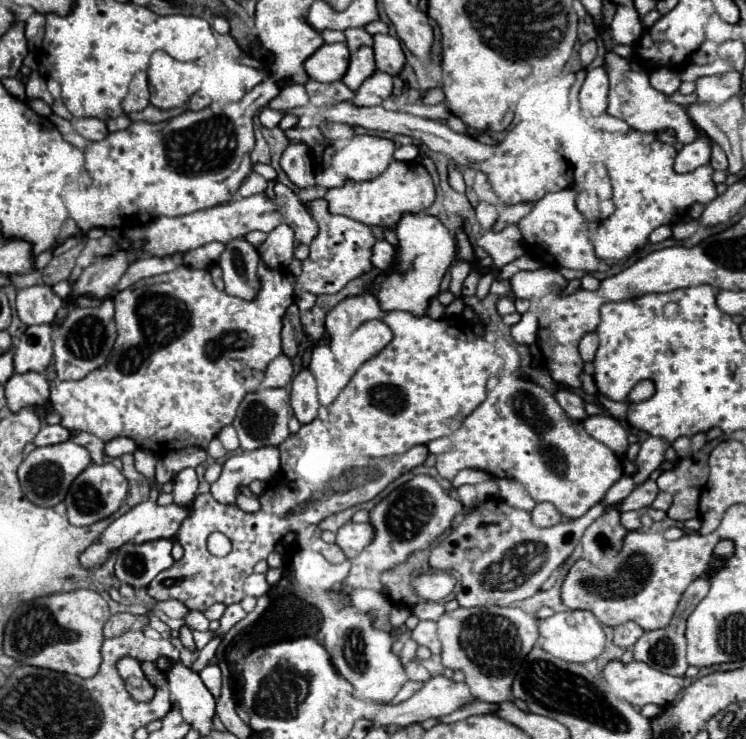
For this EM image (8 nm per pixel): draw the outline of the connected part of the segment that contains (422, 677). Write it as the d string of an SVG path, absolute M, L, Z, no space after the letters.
M416 660L406 666L406 674L408 674L410 680L416 680L416 682L428 682L432 678L430 672L420 662L416 662Z

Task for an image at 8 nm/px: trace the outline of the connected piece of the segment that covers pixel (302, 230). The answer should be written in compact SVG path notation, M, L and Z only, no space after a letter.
M276 178L274 194L276 194L274 202L278 206L278 212L282 214L282 222L294 230L294 238L300 244L310 244L318 234L318 224L308 212L306 204L302 204L298 194L286 184L282 184L278 178Z

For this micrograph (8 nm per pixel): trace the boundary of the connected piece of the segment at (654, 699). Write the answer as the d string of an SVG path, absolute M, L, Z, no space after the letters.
M614 660L604 668L602 676L622 700L640 708L646 704L666 706L684 688L684 678L664 674L644 662L622 664Z

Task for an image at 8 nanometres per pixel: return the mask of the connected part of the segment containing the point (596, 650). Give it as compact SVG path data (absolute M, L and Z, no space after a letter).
M568 610L568 612L556 612L554 616L540 620L540 638L538 646L550 652L552 656L564 660L564 662L576 662L586 664L590 660L596 660L606 644L604 630L596 616L588 610Z

